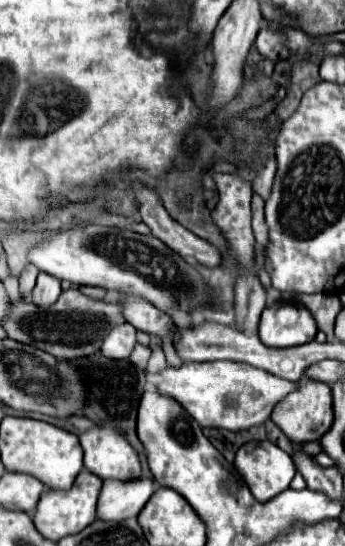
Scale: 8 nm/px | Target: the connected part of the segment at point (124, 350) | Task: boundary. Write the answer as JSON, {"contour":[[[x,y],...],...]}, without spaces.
{"contour":[[[130,323],[114,327],[104,343],[102,343],[102,355],[108,359],[126,359],[130,357],[132,349],[136,345],[136,329]]]}

